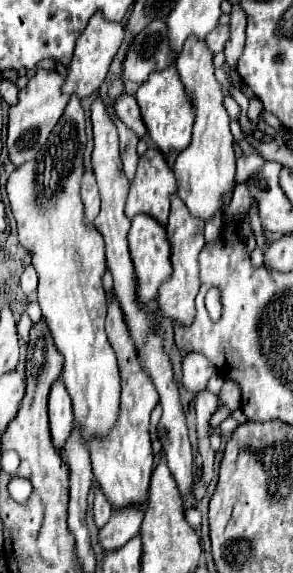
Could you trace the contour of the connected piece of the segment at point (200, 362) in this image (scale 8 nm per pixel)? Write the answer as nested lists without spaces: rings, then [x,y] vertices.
[[[188,353],[182,361],[182,367],[184,367],[184,387],[190,391],[190,393],[200,393],[206,389],[208,385],[208,379],[216,373],[216,365],[212,365],[212,361],[208,361],[208,357],[204,357],[202,353]]]

